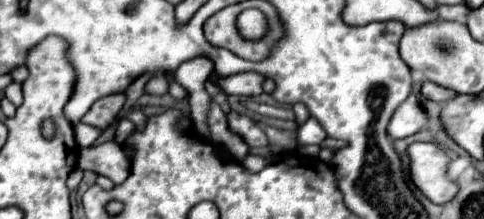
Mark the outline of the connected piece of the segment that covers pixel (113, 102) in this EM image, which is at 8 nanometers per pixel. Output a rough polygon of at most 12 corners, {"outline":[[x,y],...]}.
{"outline":[[125,94],[105,96],[81,122],[105,130],[123,108]]}

